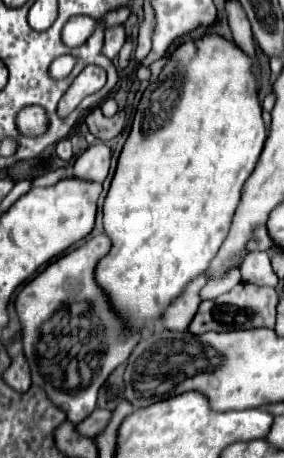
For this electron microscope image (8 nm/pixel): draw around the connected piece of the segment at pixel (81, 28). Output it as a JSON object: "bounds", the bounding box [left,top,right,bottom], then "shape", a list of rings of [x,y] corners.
{"bounds":[62,16,96,48],"shape":[[[74,16],[66,22],[64,30],[62,30],[62,40],[66,46],[74,48],[74,46],[81,46],[86,42],[92,32],[96,28],[96,20],[90,16]]]}

